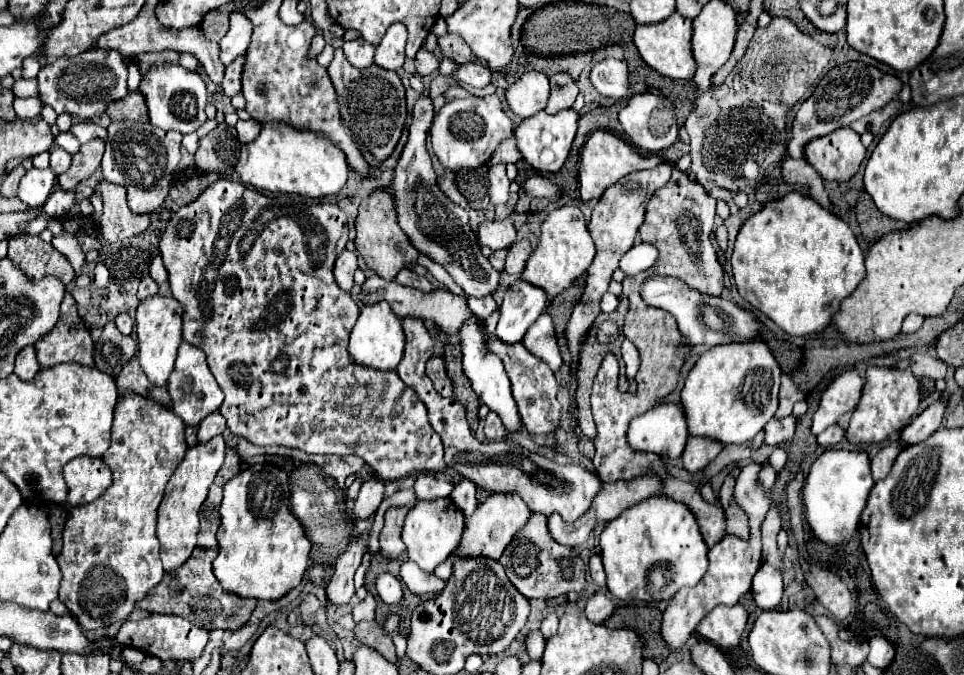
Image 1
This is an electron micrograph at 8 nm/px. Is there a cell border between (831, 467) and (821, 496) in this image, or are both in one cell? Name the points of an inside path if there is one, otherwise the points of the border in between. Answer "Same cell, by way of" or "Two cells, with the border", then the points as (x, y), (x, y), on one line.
Same cell, by way of (827, 482)

